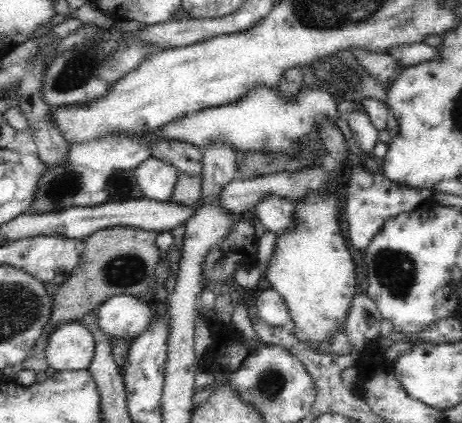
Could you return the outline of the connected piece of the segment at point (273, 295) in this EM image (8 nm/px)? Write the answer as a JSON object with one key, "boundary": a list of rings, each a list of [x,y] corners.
{"boundary":[[[271,287],[264,290],[255,303],[258,325],[270,324],[272,327],[283,327],[291,319],[282,296]]]}

